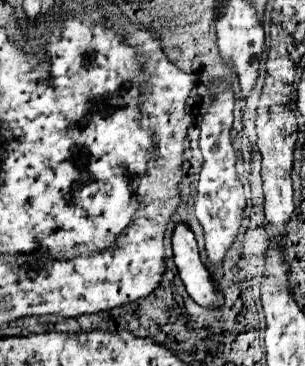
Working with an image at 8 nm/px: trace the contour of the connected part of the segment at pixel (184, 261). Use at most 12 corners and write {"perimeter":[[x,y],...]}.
{"perimeter":[[185,224],[173,232],[173,260],[189,296],[221,308],[223,294]]}

